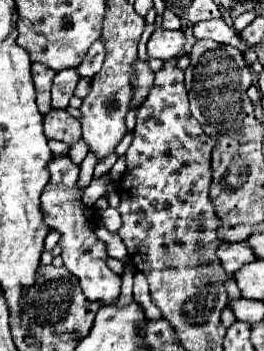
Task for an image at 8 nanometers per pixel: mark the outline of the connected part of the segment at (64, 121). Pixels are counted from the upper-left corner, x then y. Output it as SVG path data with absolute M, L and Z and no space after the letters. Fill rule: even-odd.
M51 110L45 116L45 136L67 144L75 144L81 138L81 124L69 116L67 110Z

